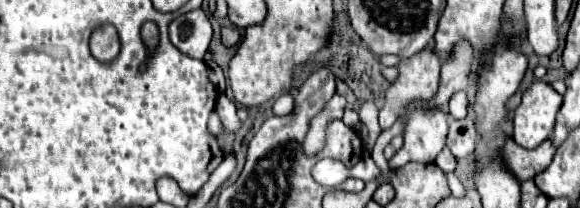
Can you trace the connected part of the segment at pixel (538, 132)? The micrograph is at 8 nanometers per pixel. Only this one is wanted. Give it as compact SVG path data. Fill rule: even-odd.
M535 81L515 109L513 141L525 149L539 147L553 133L561 101L563 97L547 81Z

